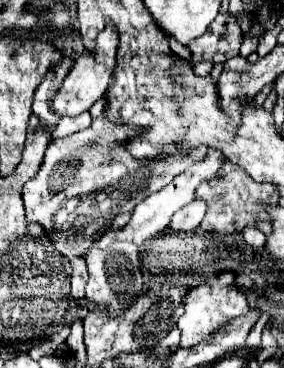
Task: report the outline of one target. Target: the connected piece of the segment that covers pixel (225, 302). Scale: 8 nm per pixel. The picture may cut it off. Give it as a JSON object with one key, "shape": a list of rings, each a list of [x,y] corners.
{"shape":[[[224,272],[196,288],[192,288],[184,300],[184,314],[178,320],[178,328],[182,332],[182,340],[180,340],[180,348],[192,348],[200,342],[206,342],[208,338],[212,338],[224,324],[228,324],[230,320],[248,314],[248,302],[246,296],[242,294],[242,290],[238,290],[234,286],[234,276],[230,272]]]}

